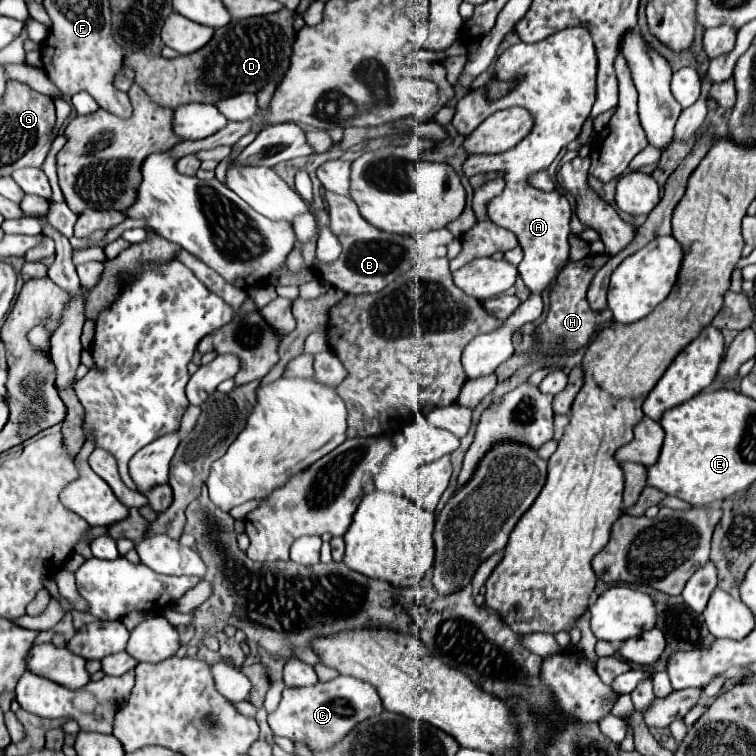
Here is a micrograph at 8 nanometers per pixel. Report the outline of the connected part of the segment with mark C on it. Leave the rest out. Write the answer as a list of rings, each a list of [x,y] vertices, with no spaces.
[[[339,675],[327,683],[319,681],[311,687],[287,687],[277,711],[269,715],[269,727],[275,735],[291,741],[303,741],[313,751],[333,747],[357,723],[369,719],[371,715],[379,715],[381,711],[381,699],[375,687],[355,677]]]

